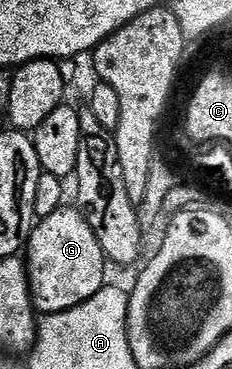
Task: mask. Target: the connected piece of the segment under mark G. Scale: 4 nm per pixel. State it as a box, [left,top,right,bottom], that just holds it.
[24,205,108,316]

